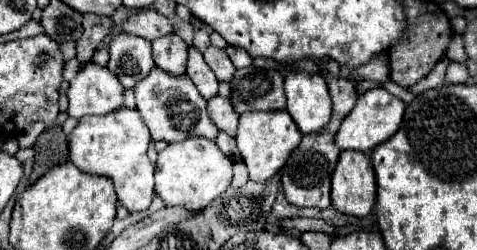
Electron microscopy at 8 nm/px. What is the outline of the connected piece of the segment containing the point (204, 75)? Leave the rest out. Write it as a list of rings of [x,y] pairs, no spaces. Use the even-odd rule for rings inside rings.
[[[190,46],[188,50],[188,70],[186,76],[194,82],[194,86],[198,88],[198,92],[202,94],[204,100],[210,100],[218,94],[218,82],[216,76],[212,74],[210,66],[206,64],[202,52],[198,52],[194,46]]]

